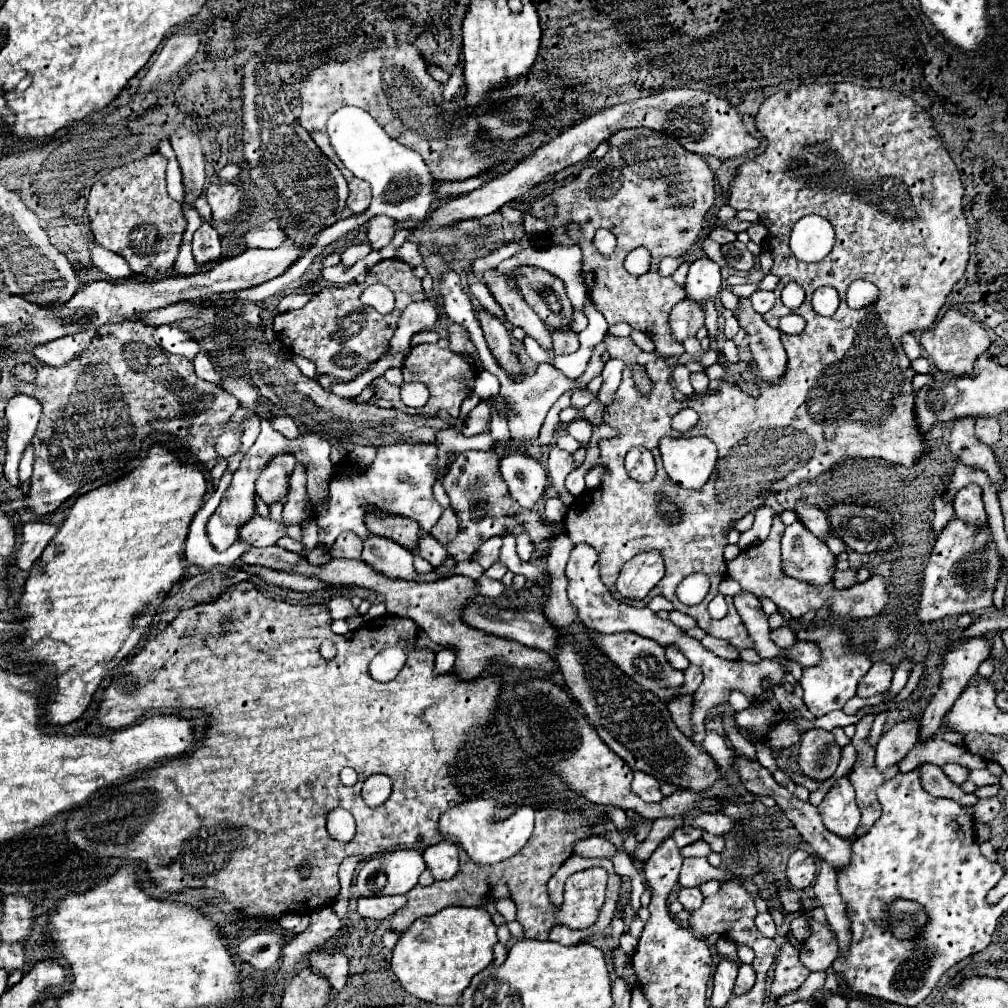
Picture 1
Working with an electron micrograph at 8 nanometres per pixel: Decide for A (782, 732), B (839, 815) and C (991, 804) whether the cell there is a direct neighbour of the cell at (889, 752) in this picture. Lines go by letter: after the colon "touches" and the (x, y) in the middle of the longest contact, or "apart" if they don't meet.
A: apart
B: apart
C: apart

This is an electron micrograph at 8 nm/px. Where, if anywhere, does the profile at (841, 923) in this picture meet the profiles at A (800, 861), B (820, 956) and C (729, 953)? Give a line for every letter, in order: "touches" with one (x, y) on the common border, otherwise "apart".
A: touches (817, 871)
B: touches (836, 940)
C: apart

